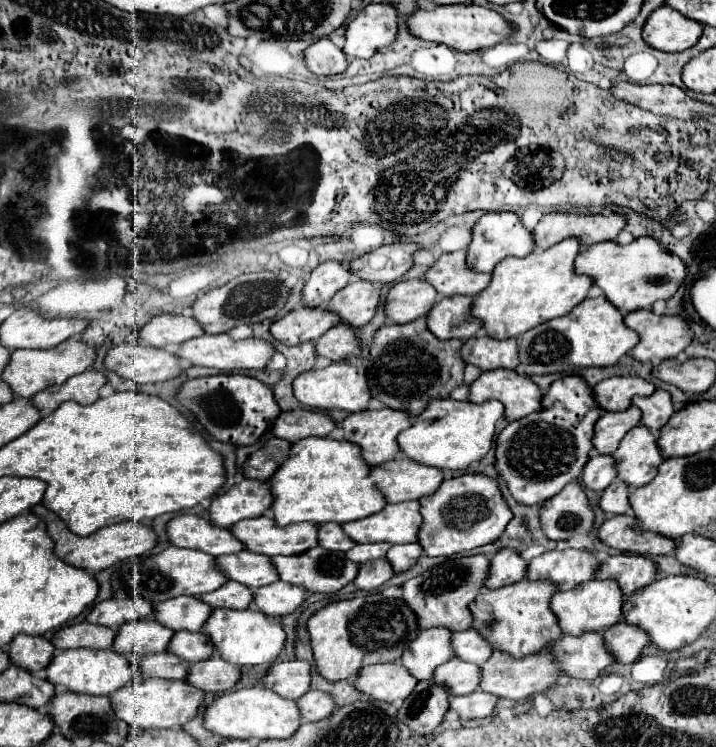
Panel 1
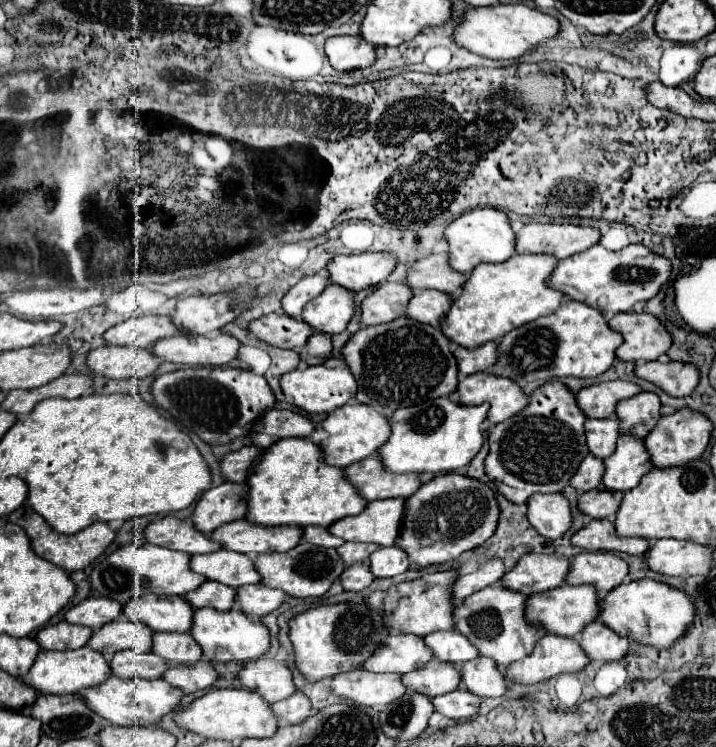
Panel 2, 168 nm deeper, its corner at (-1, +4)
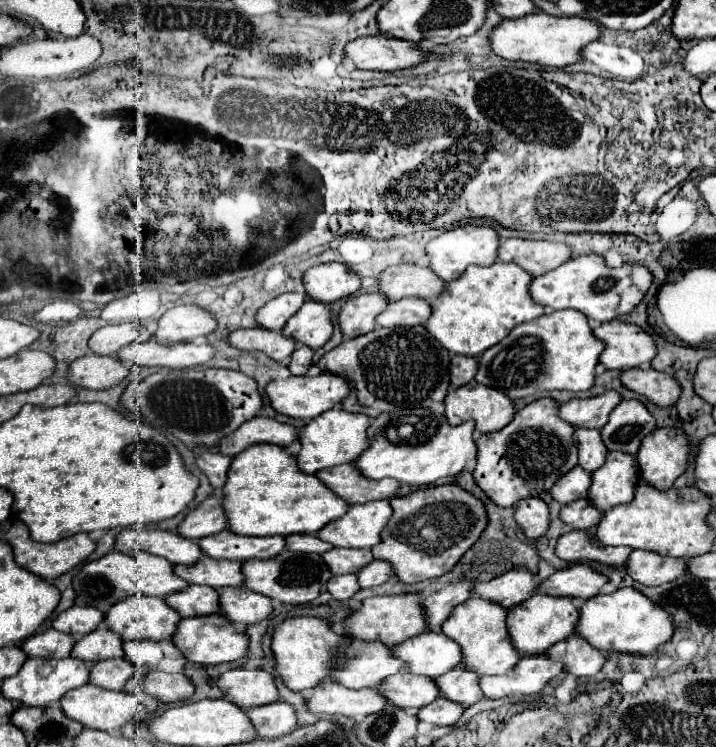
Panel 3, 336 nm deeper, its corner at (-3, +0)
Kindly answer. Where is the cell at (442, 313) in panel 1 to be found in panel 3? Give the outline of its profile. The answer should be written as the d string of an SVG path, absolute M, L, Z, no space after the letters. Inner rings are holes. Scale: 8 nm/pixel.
M402 298L390 302L388 308L376 318L376 324L384 328L416 326L416 324L424 324L430 312L432 312L430 302L426 302L424 298Z

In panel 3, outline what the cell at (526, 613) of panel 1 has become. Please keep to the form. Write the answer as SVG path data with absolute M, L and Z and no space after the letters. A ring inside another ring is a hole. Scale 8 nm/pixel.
M472 596L468 602L452 610L448 620L442 624L442 632L462 646L462 654L464 654L462 664L468 670L480 676L506 674L508 670L512 670L512 666L516 666L516 662L520 662L520 654L516 654L516 648L508 638L506 618L508 618L508 608L494 606L494 602Z

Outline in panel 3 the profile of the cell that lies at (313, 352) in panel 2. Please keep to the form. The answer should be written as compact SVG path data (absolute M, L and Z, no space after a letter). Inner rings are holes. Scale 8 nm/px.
M298 346L294 352L292 352L292 358L290 358L290 372L300 376L300 374L306 374L308 368L312 366L312 356L314 356L314 350L308 350L308 346Z

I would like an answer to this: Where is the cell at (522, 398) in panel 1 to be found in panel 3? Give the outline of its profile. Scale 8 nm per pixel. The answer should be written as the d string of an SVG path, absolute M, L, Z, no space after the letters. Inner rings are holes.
M478 382L450 390L444 404L450 424L462 424L472 418L476 430L482 434L502 430L516 414L514 402L506 394L500 394L500 390L492 390L490 386L480 386Z

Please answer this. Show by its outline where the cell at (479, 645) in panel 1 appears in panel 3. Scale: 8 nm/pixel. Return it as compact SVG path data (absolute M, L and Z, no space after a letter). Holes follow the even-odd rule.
M426 632L394 646L394 654L404 660L412 674L438 678L462 662L460 646L444 634Z

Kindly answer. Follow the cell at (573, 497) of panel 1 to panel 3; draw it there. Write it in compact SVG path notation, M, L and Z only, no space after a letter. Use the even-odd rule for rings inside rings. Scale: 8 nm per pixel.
M526 498L524 502L518 502L514 518L530 540L538 540L550 528L550 508L540 498Z

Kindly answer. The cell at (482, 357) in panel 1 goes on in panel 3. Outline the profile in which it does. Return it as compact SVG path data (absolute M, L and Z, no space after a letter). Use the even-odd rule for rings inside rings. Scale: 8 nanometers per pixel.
M454 356L450 364L450 382L454 386L464 386L470 380L474 380L478 370L478 358L468 356Z

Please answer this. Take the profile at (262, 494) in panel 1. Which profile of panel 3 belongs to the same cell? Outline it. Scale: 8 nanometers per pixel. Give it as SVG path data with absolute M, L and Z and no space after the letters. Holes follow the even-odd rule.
M222 496L206 498L196 510L188 512L184 522L178 526L178 532L188 540L200 540L216 532L226 530L226 510L222 506Z

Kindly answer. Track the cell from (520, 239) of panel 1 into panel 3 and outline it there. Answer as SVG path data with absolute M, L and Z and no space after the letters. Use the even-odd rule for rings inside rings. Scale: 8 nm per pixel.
M458 226L452 230L442 232L438 238L430 240L426 246L426 252L430 256L430 268L444 278L446 282L454 282L456 278L460 278L460 274L464 274L464 270L470 264L476 266L492 266L498 260L498 248L500 248L500 238L496 234L494 228L490 226Z

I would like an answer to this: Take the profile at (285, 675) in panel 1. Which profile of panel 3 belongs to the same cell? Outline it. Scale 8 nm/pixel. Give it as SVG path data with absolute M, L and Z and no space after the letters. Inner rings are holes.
M236 668L236 670L224 672L218 678L218 686L222 688L224 696L230 698L240 708L264 706L280 698L274 676L266 670Z

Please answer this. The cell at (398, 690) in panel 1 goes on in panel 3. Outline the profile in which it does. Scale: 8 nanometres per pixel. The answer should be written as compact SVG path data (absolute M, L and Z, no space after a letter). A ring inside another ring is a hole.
M326 678L324 682L320 682L310 692L308 702L306 702L306 706L312 712L342 714L348 718L380 712L380 710L384 710L386 704L388 702L384 702L384 698L380 698L380 692L376 688L348 690L346 686L332 682L332 678Z

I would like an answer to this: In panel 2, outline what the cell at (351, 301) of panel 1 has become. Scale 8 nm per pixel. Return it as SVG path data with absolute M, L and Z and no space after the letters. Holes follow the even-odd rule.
M328 284L322 294L312 298L304 306L300 320L306 322L314 332L332 336L346 328L352 314L354 314L352 292L342 290L342 286Z

